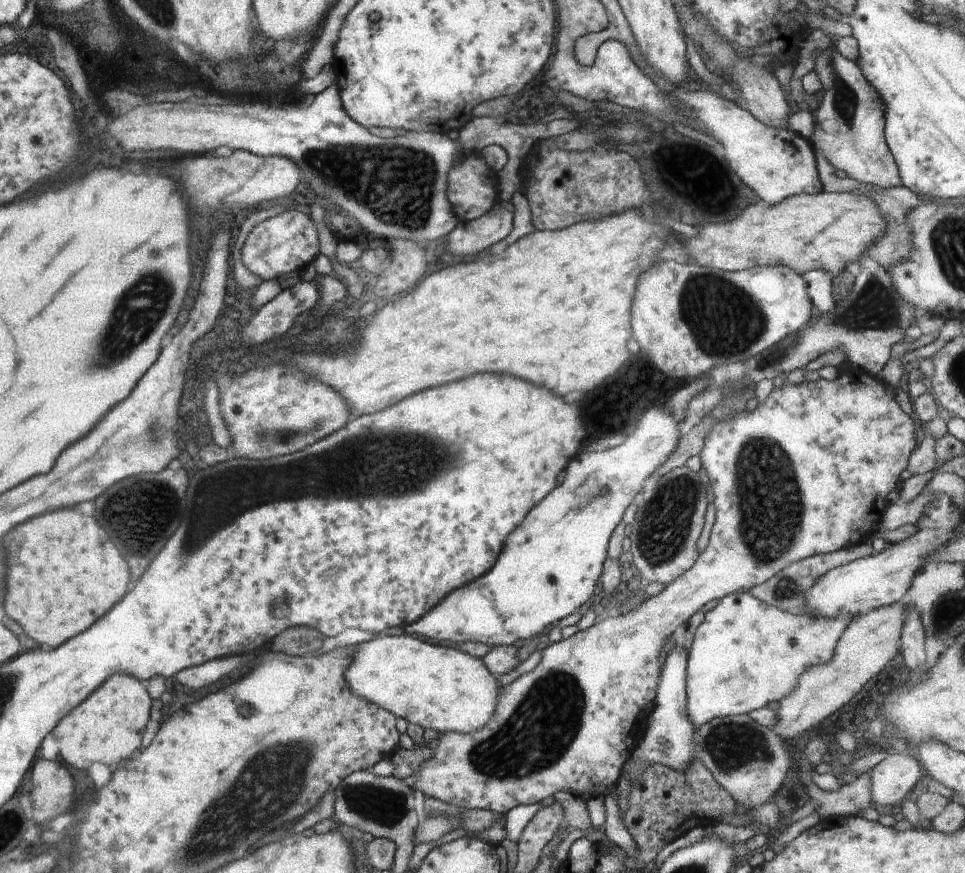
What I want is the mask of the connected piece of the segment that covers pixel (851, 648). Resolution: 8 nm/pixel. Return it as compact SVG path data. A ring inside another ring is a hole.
M898 602L871 610L854 619L836 643L833 659L828 664L816 665L804 671L792 694L780 701L780 708L776 711L779 721L772 730L784 741L801 735L808 728L814 728L834 712L842 712L842 706L898 654L907 606Z

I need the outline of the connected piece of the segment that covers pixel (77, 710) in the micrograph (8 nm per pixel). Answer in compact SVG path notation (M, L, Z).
M118 672L111 675L78 707L74 707L70 714L63 716L62 721L52 732L59 744L59 756L64 759L64 762L78 770L87 770L94 762L102 762L112 768L118 762L124 762L128 756L132 756L140 748L142 732L150 718L150 706L152 706L150 695L136 677Z

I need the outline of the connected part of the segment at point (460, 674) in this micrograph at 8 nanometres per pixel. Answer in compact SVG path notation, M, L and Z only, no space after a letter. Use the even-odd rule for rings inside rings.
M410 635L376 636L371 641L352 647L353 661L345 672L352 692L363 696L398 718L410 724L418 724L424 730L432 729L441 735L447 732L470 734L482 728L495 711L500 684L482 659L454 649L423 642Z

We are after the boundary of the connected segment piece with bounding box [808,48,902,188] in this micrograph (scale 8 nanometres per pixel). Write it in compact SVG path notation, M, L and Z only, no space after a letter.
M827 48L817 55L814 71L824 88L824 96L815 110L815 129L808 140L813 150L819 150L836 170L844 170L850 178L855 178L858 182L879 188L902 186L896 161L885 139L885 102L864 78L861 69L853 61L844 58L836 48Z

